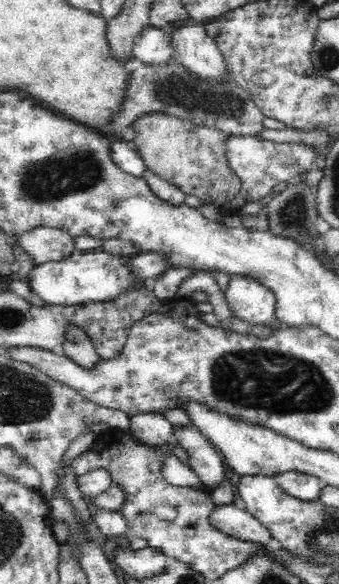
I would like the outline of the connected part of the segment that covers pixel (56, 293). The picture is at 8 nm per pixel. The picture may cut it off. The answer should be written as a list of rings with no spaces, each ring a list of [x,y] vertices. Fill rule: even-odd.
[[[103,246],[92,250],[74,250],[61,261],[49,261],[36,264],[27,275],[30,290],[39,294],[49,305],[71,306],[79,303],[109,303],[127,293],[133,285],[145,285],[151,288],[152,281],[143,276],[135,276],[131,269],[130,254],[107,252]]]

